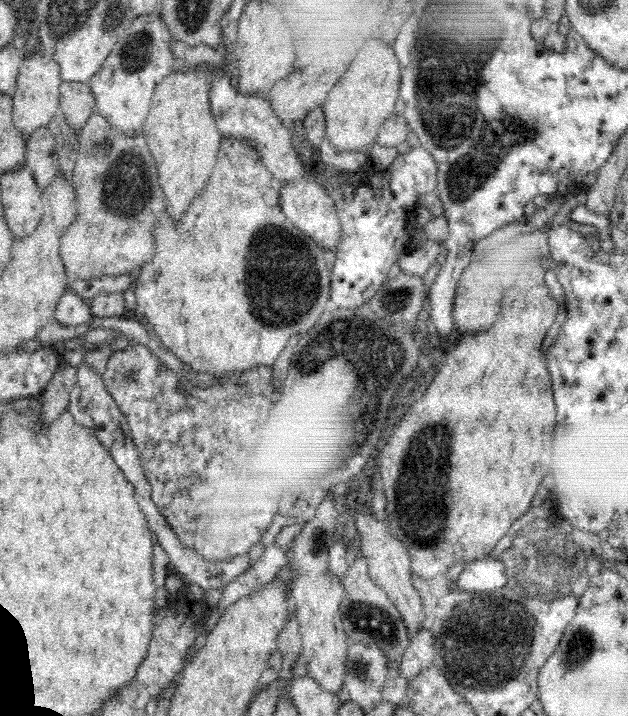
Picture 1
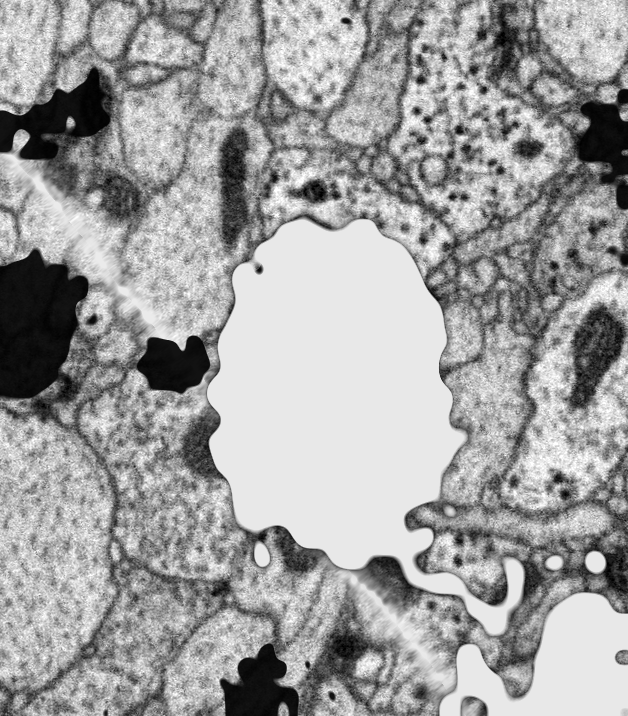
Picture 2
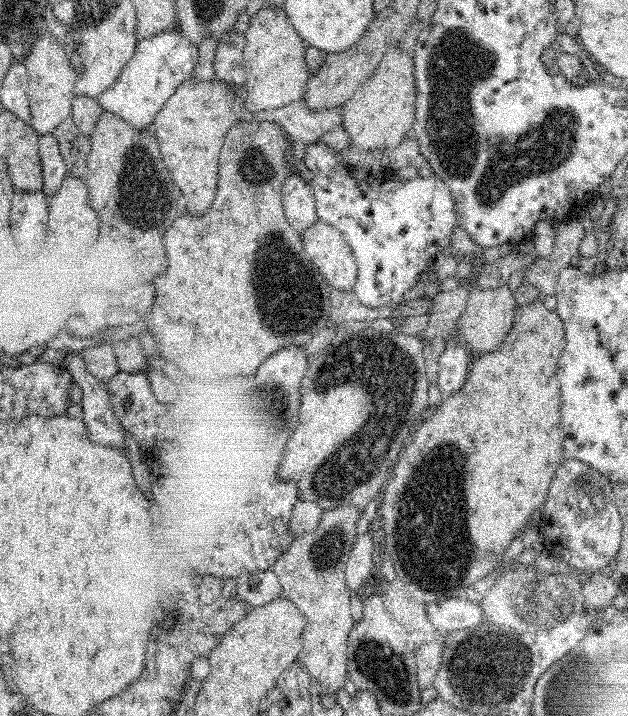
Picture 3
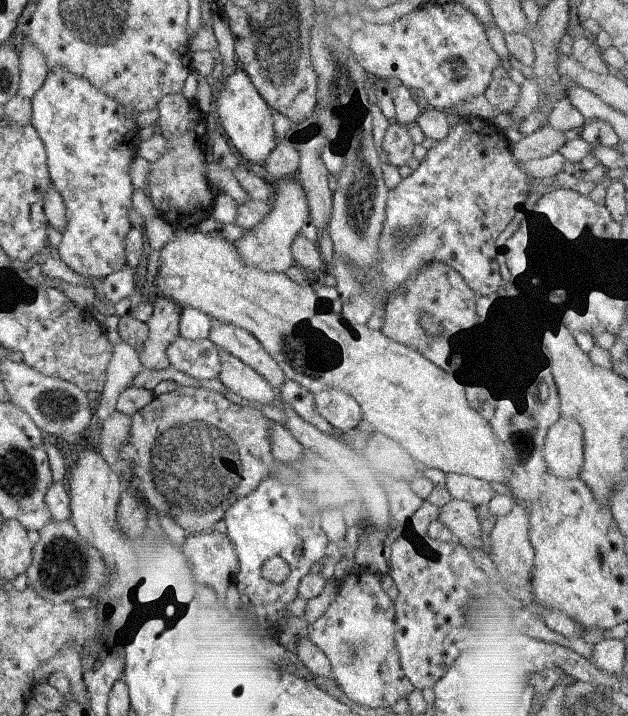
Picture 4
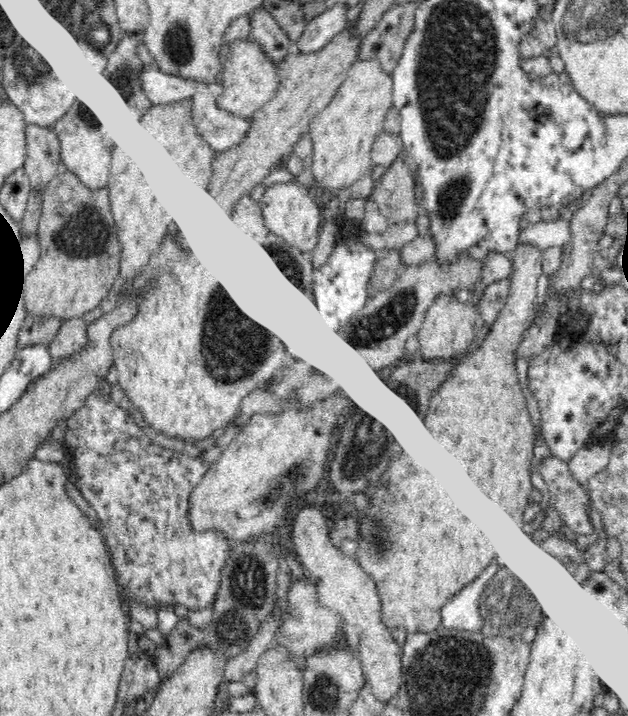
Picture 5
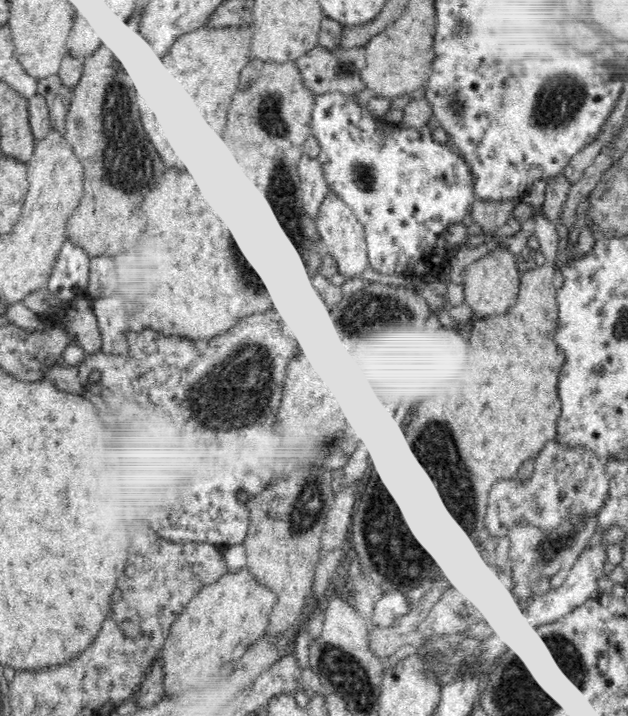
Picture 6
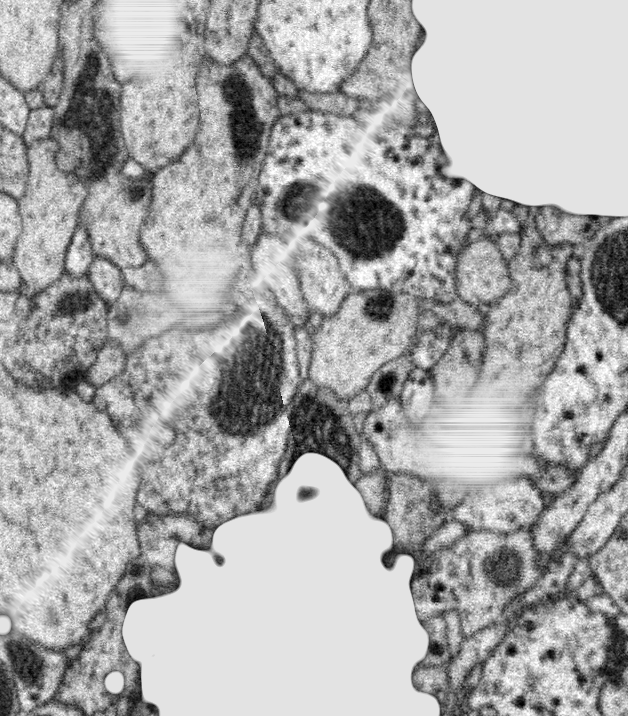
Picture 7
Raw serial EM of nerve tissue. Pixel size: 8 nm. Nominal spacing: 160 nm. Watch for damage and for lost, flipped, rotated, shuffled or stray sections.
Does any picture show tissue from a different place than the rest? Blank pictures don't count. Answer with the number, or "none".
4

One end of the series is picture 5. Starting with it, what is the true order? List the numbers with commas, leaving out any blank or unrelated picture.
5, 1, 3, 6, 2, 7

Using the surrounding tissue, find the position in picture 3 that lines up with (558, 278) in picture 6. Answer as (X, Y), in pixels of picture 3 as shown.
(563, 302)

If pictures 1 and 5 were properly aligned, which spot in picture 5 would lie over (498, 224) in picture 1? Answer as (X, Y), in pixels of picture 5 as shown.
(485, 242)

